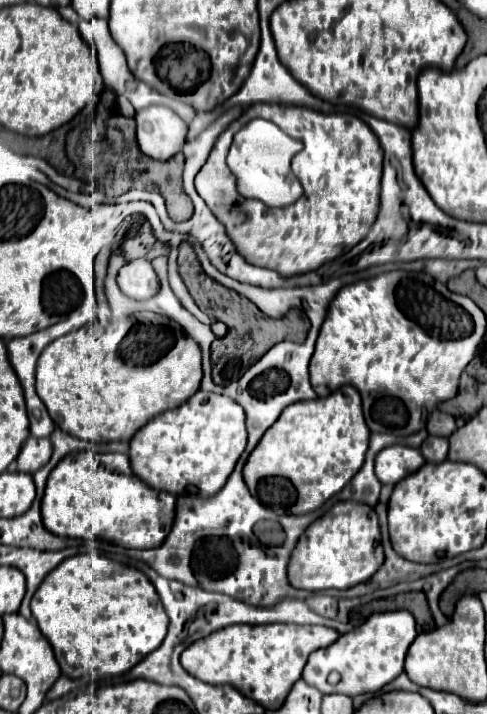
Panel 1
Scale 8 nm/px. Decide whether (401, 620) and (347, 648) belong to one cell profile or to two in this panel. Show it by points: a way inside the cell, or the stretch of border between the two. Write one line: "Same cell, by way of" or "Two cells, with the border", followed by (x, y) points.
Same cell, by way of (370, 625)

